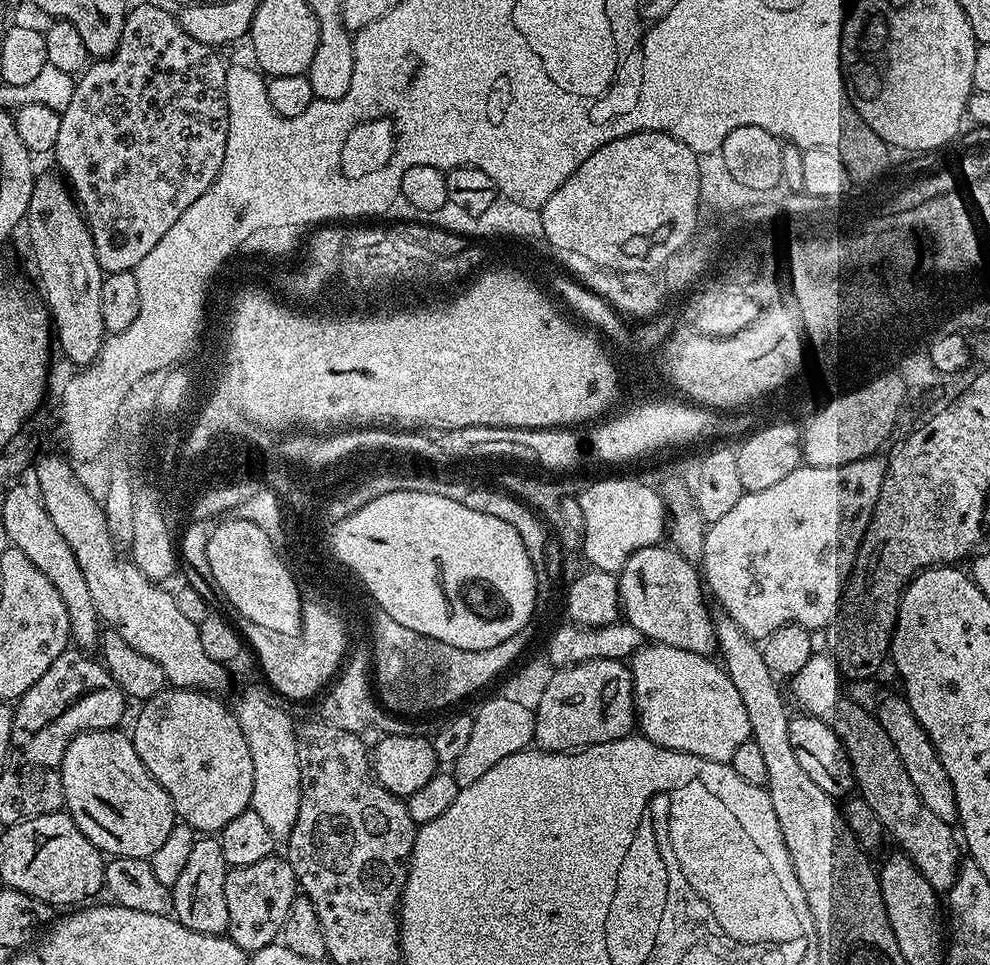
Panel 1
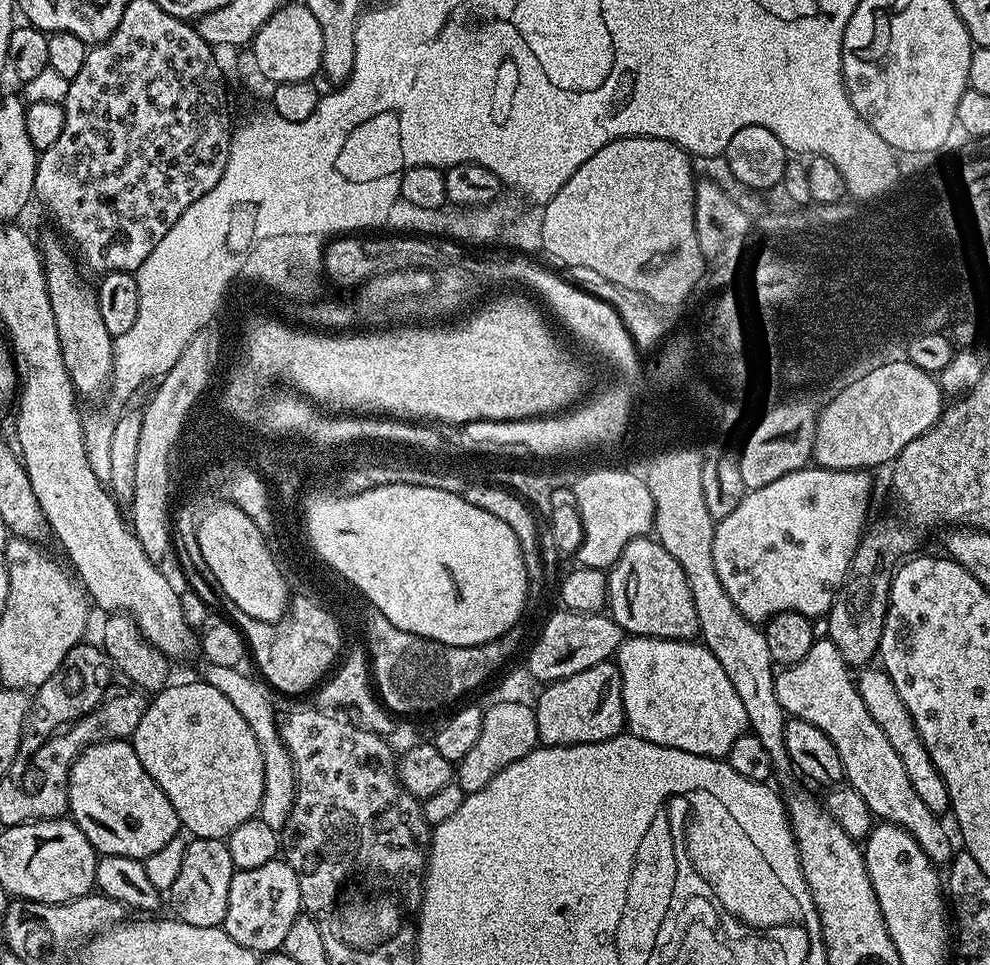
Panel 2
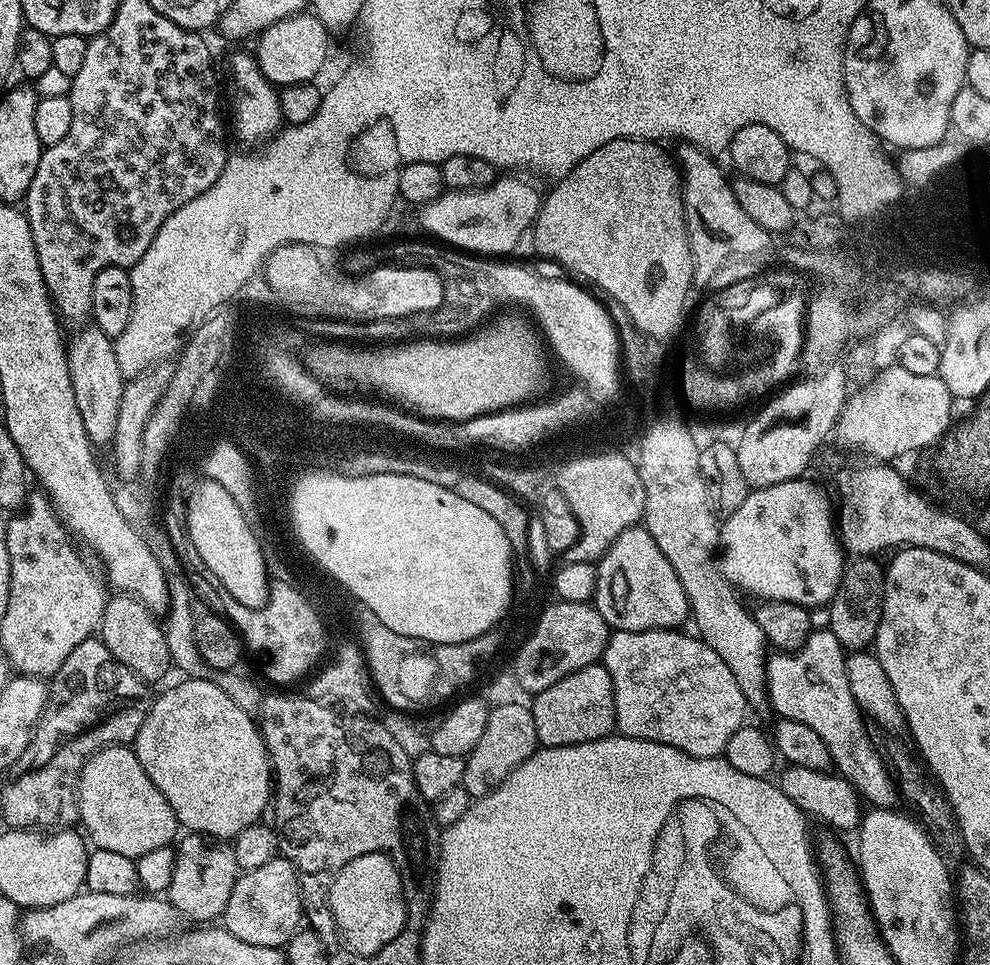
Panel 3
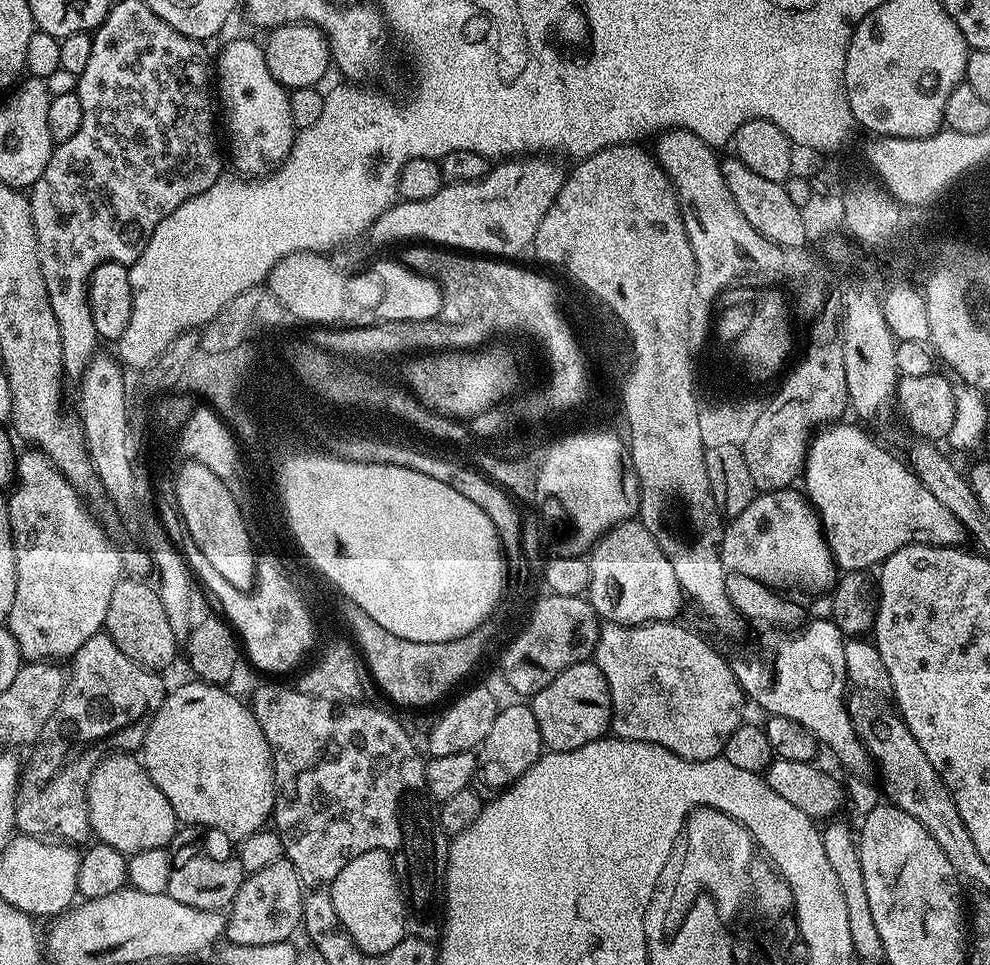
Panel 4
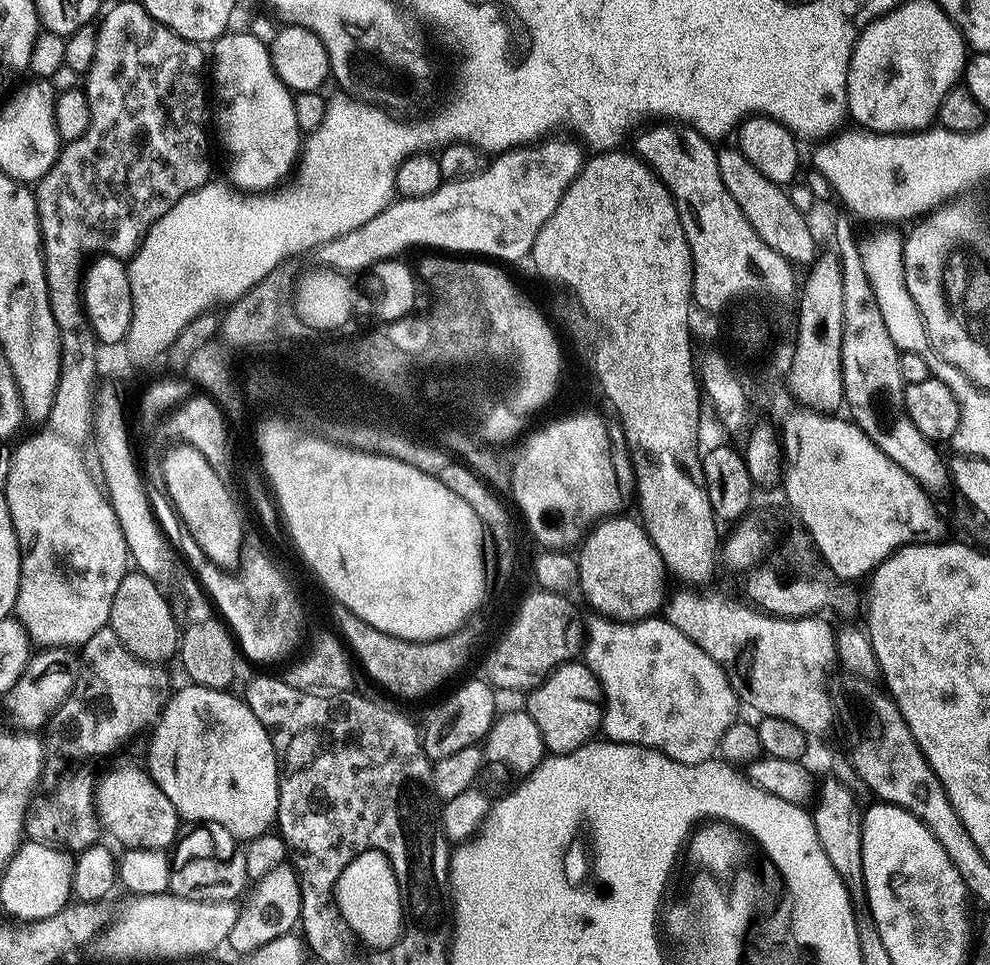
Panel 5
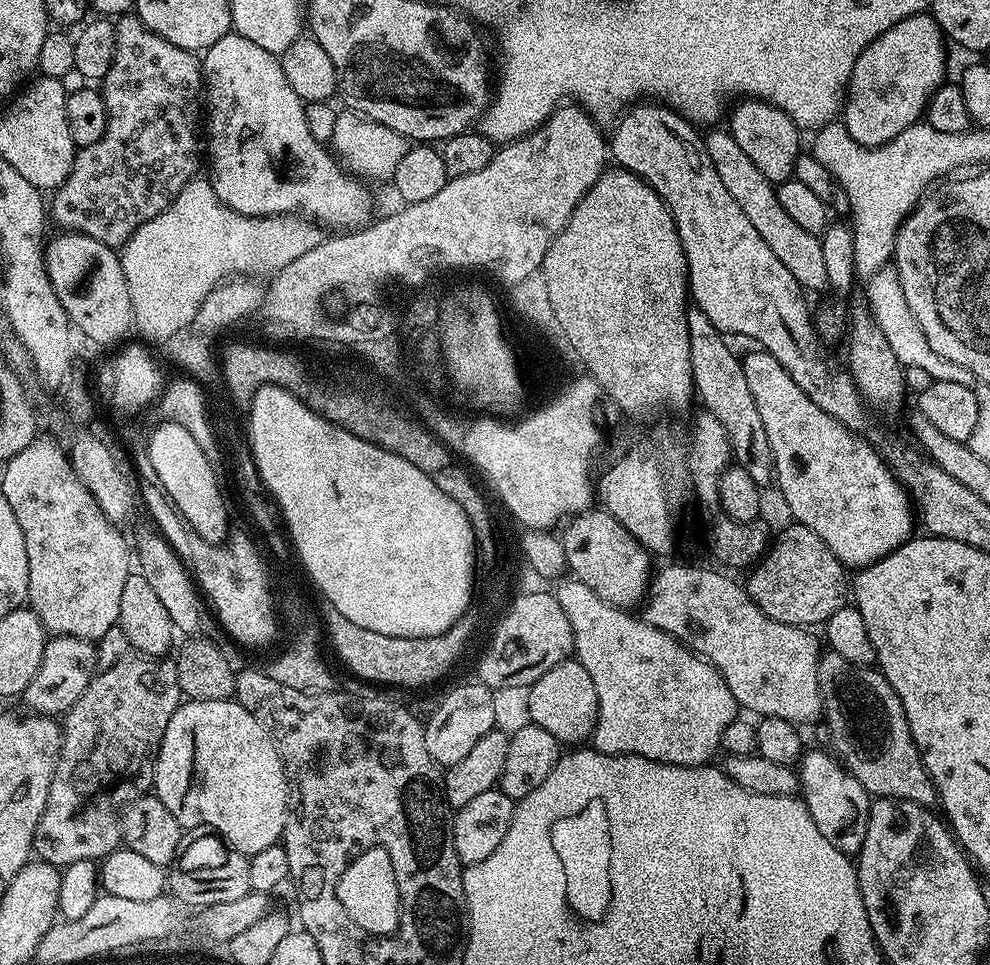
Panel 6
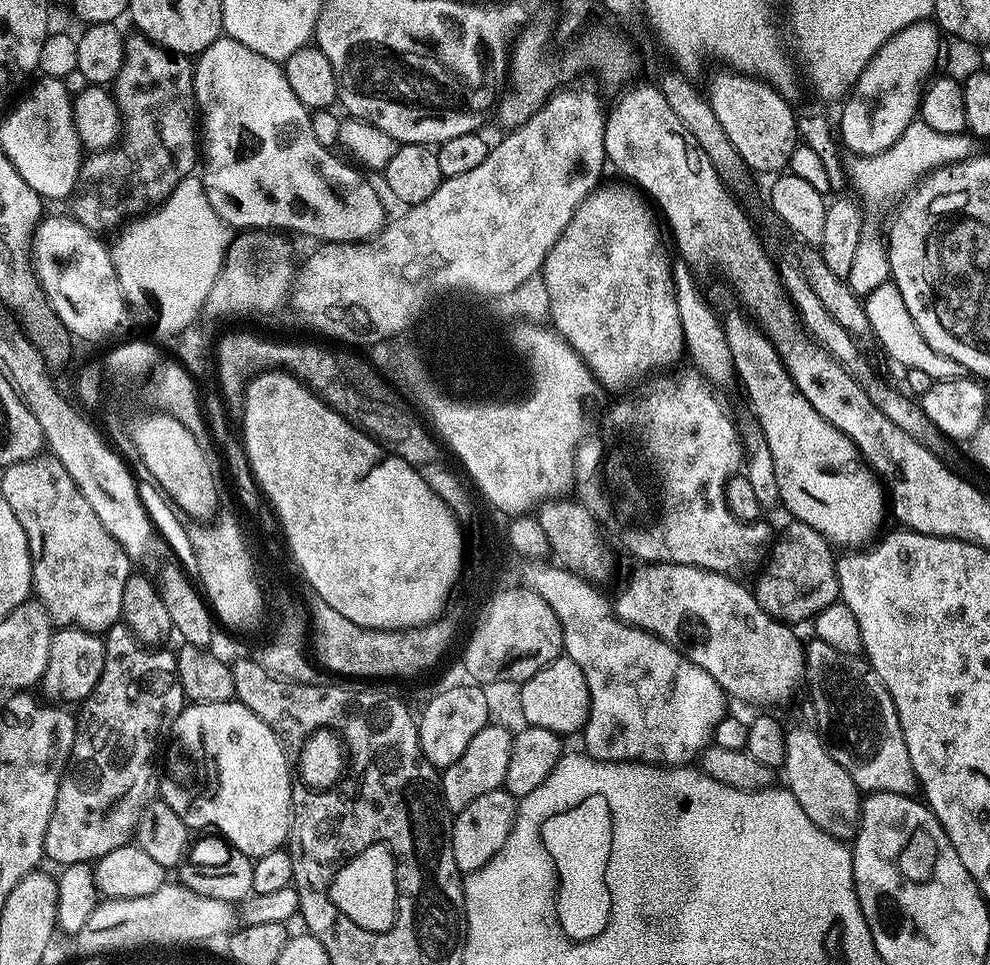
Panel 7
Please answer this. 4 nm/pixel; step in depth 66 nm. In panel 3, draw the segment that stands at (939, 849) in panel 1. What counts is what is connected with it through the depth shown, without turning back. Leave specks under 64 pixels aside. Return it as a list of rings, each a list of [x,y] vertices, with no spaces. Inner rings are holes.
[[[813,630],[809,634],[808,640],[796,651],[777,651],[774,654],[776,656],[767,657],[768,702],[771,711],[776,711],[777,717],[797,720],[810,726],[814,730],[814,734],[818,734],[818,738],[822,738],[822,742],[826,742],[828,755],[835,771],[844,779],[849,780],[867,803],[869,800],[872,808],[891,808],[897,803],[895,800],[898,800],[898,785],[894,779],[893,769],[885,757],[884,760],[880,757],[880,752],[876,749],[876,744],[872,741],[867,726],[864,725],[865,713],[862,711],[861,705],[856,703],[854,694],[850,690],[844,645],[838,642],[838,638],[831,630],[823,631]]]

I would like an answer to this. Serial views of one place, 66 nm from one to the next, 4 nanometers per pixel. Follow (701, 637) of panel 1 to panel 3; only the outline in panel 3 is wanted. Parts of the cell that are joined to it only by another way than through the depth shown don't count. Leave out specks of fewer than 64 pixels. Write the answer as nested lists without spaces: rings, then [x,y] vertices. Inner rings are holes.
[[[637,526],[622,530],[618,538],[595,565],[596,590],[594,607],[608,623],[609,629],[617,632],[641,632],[655,628],[676,630],[690,616],[686,590],[674,574],[674,566],[666,562],[662,550],[654,542],[647,528]]]

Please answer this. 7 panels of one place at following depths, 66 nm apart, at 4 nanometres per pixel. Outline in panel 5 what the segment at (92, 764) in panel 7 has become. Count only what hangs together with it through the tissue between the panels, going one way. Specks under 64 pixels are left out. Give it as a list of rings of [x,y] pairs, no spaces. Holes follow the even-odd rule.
[[[110,627],[98,630],[94,638],[82,645],[82,667],[74,690],[46,725],[46,759],[38,787],[40,793],[33,799],[32,806],[28,809],[28,820],[24,824],[24,835],[28,840],[48,844],[51,848],[63,848],[72,854],[79,854],[97,843],[98,824],[95,819],[86,821],[81,828],[72,828],[71,818],[64,816],[63,810],[56,805],[62,800],[60,791],[66,780],[64,771],[71,766],[72,760],[96,760],[99,756],[108,756],[111,752],[118,751],[123,744],[130,743],[135,736],[142,735],[144,731],[145,735],[155,728],[162,710],[168,705],[170,695],[168,676],[164,670],[159,664],[147,664],[145,660],[139,660],[134,654],[130,654],[130,650],[126,650],[126,646],[118,642],[118,634],[114,634]]]

